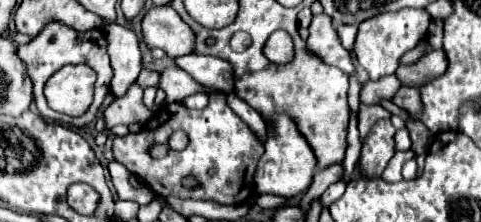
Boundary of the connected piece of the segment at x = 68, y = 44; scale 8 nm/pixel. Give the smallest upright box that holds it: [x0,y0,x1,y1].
[17,21,113,127]

